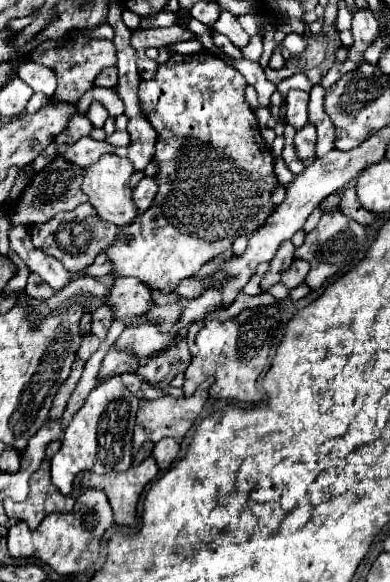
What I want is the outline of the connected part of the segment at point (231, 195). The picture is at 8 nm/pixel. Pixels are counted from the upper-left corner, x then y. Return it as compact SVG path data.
M174 53L166 64L160 64L158 70L154 72L154 76L150 80L140 80L138 86L138 98L140 98L140 108L142 114L148 118L148 122L154 126L158 138L156 138L156 152L152 162L158 164L158 172L156 172L156 182L158 182L158 192L156 198L152 202L152 206L144 212L144 216L136 218L132 224L124 226L116 238L116 242L106 250L106 256L114 262L114 276L134 276L138 280L142 280L144 284L152 286L152 290L162 290L162 292L174 292L180 284L180 280L184 278L192 278L194 274L198 274L198 270L214 260L216 256L220 256L222 252L226 252L228 248L232 248L234 240L238 236L250 236L252 232L256 232L258 228L262 228L266 224L266 220L270 218L270 214L274 212L276 204L272 204L272 192L278 186L278 178L274 174L274 156L270 146L264 146L264 140L260 136L260 126L258 120L254 116L254 112L250 110L248 102L244 100L244 88L246 88L246 80L244 76L230 68L222 58L214 56L214 54L204 54L204 58L197 58L198 55L184 55Z

